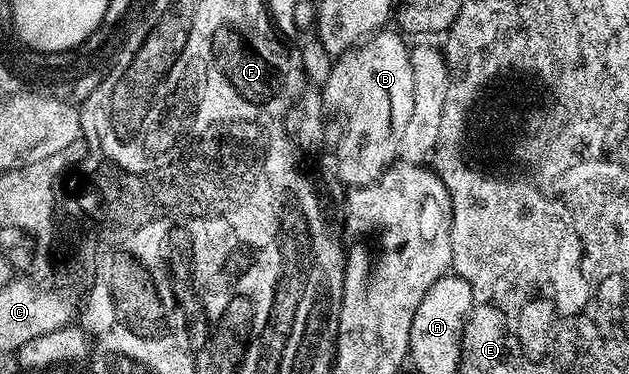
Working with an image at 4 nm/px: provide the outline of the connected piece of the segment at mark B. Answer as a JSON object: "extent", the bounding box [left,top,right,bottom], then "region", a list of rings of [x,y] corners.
{"extent":[324,29,415,188],"region":[[[389,29],[378,30],[346,51],[324,75],[324,105],[334,106],[345,121],[335,169],[349,188],[378,182],[385,169],[398,161],[401,141],[407,132],[407,123],[411,121],[411,108],[415,108],[415,76],[411,72],[410,47],[405,46],[406,39],[396,29]]]}

